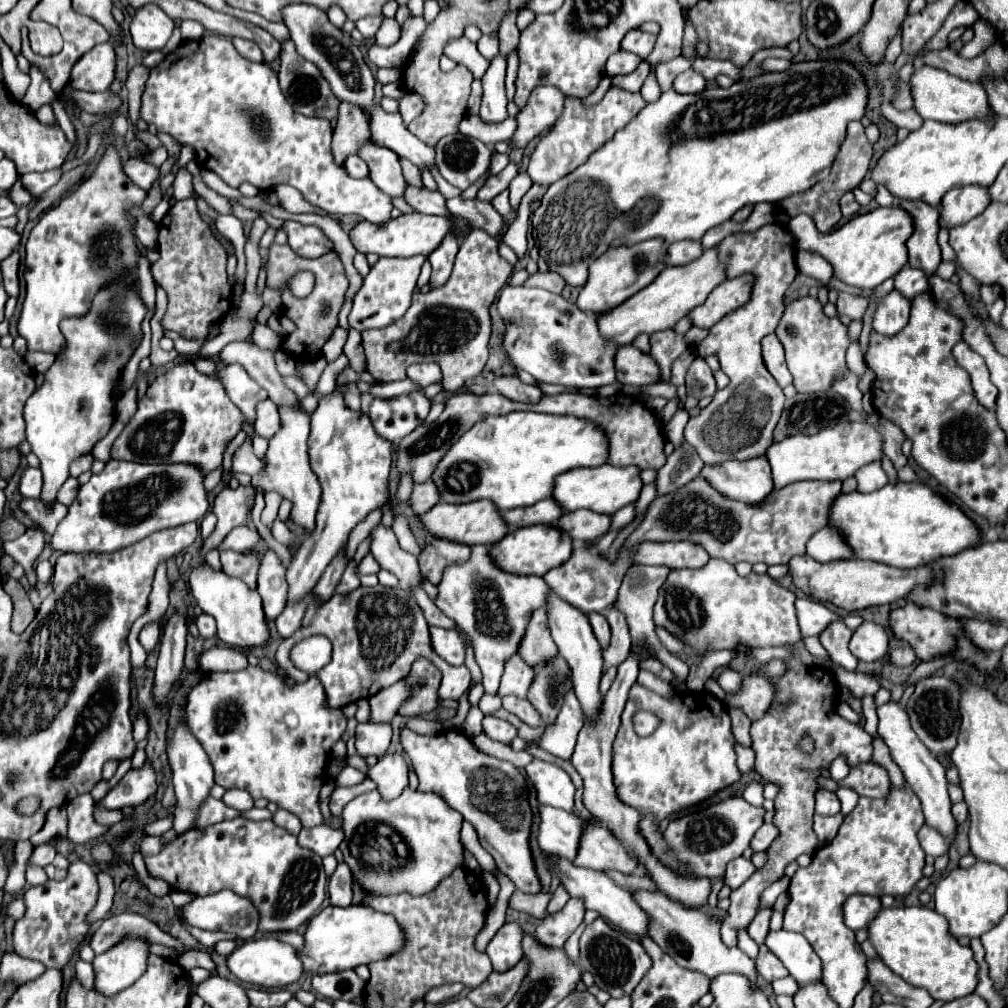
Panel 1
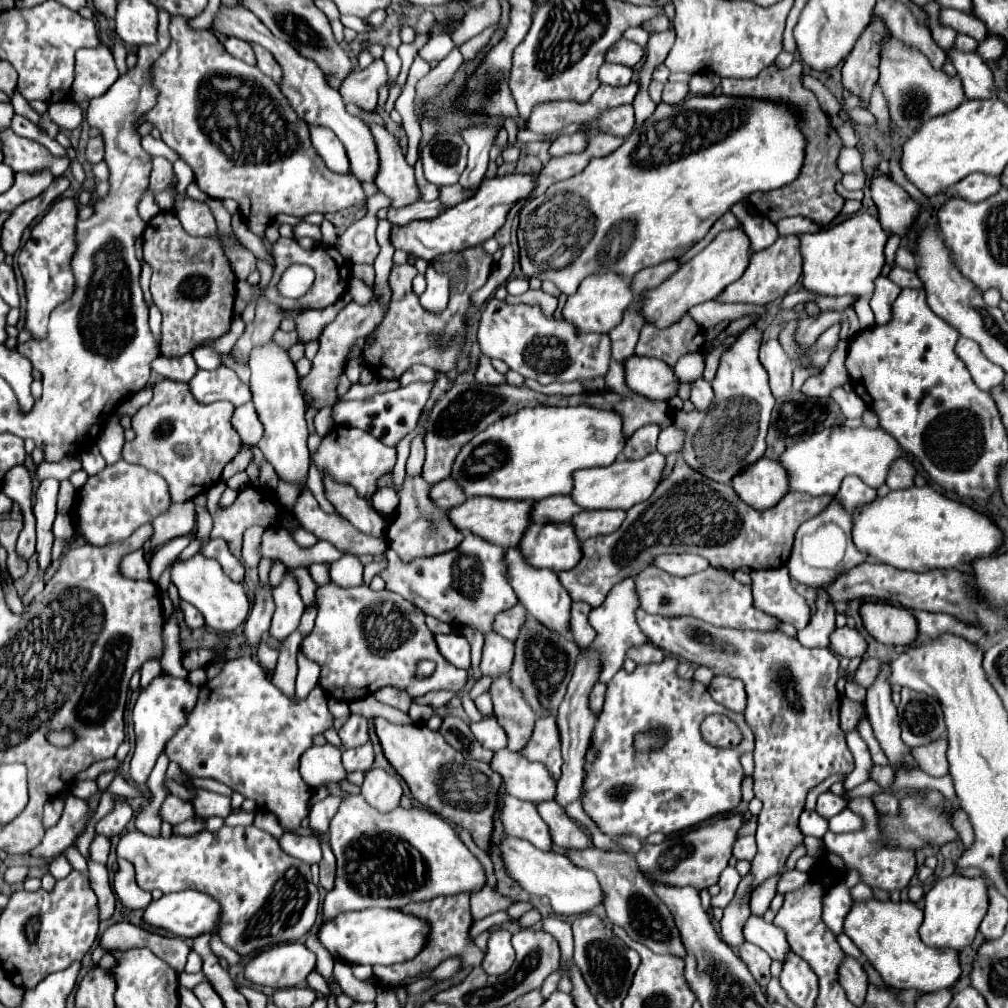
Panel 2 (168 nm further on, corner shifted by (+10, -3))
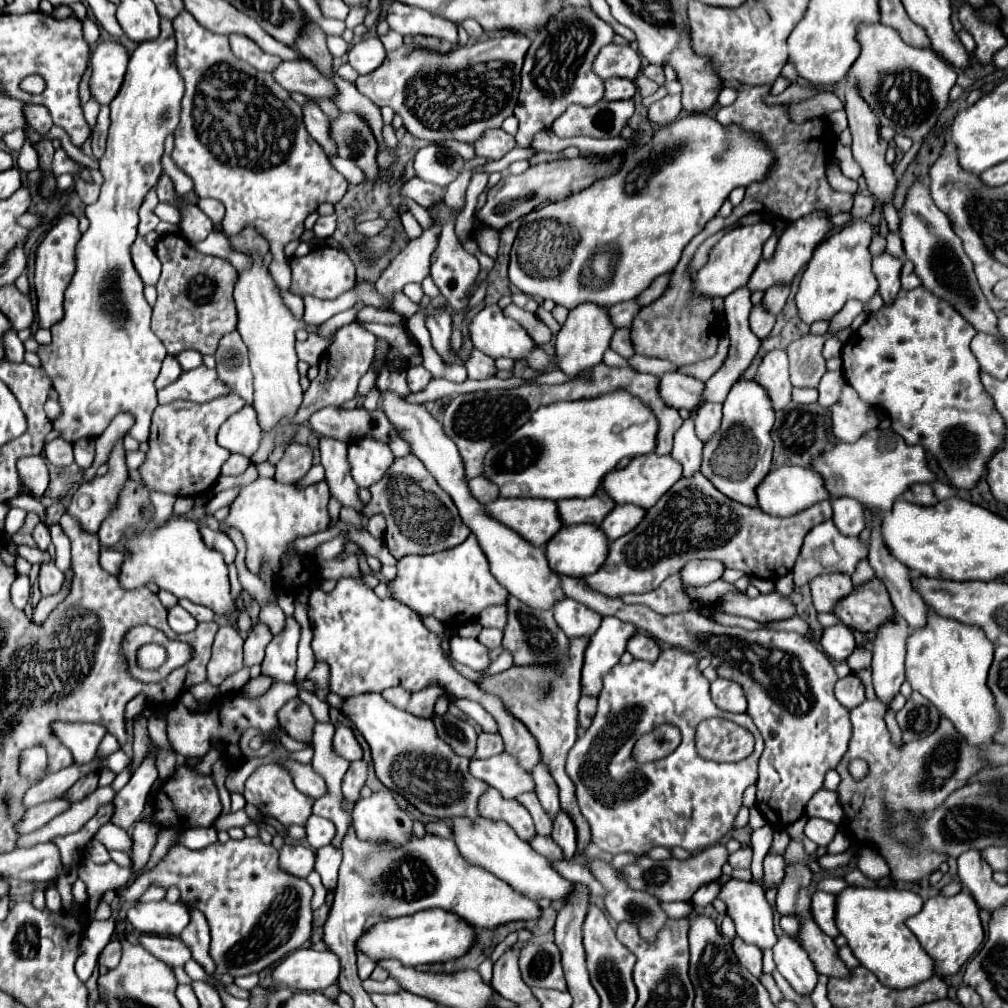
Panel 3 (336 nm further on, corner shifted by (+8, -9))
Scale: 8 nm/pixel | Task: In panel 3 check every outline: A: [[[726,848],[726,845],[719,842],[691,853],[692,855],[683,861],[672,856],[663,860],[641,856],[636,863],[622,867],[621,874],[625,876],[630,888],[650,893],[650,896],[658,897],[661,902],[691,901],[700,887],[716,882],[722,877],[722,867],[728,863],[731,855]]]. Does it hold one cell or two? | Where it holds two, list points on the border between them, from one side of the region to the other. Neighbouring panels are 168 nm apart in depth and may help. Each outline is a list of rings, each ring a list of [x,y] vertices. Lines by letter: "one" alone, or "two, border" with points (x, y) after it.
A: one

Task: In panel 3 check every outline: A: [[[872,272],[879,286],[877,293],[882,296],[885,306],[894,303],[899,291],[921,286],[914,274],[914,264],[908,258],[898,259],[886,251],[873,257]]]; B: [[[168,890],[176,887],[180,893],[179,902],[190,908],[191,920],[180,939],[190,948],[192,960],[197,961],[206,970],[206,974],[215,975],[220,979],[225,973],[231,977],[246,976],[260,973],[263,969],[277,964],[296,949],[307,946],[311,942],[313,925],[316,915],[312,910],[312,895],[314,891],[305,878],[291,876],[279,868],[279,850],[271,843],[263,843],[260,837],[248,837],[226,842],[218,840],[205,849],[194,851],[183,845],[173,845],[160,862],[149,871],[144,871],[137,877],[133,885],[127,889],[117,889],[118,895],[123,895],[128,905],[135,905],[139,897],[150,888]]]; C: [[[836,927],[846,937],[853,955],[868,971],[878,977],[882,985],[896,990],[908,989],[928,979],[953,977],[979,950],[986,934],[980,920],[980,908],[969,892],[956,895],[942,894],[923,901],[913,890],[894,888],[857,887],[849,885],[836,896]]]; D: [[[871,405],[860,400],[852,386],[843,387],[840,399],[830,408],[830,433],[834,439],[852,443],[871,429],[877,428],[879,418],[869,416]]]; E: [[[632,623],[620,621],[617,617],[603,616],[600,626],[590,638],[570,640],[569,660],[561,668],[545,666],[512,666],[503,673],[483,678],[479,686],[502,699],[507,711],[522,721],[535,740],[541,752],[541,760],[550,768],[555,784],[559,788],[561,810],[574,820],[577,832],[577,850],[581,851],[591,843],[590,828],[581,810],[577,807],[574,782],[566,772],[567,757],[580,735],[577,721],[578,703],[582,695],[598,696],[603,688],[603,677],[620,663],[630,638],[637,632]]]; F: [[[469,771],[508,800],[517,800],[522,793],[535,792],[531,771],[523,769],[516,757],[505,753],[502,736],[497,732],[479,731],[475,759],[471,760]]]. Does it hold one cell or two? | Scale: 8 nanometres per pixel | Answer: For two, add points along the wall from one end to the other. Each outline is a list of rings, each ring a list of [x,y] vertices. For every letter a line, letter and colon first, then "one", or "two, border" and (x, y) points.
A: two, border (903, 260), (899, 270), (901, 289)
B: two, border (190, 908), (196, 908), (207, 920), (210, 933), (209, 955), (214, 963), (215, 974)
C: two, border (924, 901), (921, 909), (905, 924), (934, 961), (938, 975)
D: one
E: two, border (589, 638), (582, 655), (580, 670), (580, 684), (583, 694)
F: two, border (504, 752), (487, 758), (475, 759)

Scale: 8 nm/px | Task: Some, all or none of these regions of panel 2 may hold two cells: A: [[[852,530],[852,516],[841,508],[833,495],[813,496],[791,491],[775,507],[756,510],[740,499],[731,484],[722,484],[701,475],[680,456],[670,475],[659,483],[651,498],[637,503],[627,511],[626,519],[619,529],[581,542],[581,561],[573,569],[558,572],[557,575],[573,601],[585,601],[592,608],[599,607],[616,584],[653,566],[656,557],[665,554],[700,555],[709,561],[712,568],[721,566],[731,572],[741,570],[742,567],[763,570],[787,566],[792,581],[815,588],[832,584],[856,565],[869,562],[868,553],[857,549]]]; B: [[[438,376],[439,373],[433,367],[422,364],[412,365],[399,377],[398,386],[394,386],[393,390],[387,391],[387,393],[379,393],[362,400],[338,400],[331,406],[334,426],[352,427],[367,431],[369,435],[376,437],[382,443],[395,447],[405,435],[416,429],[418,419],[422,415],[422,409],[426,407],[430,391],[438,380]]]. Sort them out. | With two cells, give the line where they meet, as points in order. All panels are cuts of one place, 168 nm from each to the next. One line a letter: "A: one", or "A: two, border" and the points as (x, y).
A: two, border (834, 497), (823, 510), (806, 520), (796, 530), (792, 548), (787, 558), (787, 565)
B: two, border (438, 373), (429, 381), (418, 380), (398, 386)

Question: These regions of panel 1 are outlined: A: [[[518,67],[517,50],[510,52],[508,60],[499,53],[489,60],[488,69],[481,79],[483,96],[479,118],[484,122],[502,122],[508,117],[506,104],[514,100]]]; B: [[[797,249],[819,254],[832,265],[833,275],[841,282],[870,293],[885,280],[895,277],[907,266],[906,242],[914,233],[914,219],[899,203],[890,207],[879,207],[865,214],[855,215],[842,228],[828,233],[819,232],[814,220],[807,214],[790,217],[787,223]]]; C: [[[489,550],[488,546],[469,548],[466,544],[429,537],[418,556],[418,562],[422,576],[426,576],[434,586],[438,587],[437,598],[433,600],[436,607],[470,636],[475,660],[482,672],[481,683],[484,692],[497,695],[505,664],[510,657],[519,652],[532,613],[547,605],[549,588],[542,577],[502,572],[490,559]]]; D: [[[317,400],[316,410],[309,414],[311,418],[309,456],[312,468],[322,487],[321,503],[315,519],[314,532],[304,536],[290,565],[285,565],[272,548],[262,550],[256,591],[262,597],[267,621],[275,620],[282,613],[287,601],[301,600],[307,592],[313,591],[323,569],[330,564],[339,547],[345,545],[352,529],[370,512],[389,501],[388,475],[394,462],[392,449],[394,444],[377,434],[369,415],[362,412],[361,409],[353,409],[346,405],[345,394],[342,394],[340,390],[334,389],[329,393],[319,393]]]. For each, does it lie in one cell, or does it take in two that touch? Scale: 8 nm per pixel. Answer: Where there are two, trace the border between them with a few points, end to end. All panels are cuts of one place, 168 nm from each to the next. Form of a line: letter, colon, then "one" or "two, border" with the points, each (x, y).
A: two, border (508, 60), (504, 76), (504, 90), (505, 96), (509, 100)
B: one
C: two, border (471, 548), (467, 559), (459, 564), (451, 564), (443, 572), (437, 585)
D: two, border (287, 565), (285, 577), (288, 585), (288, 600)

